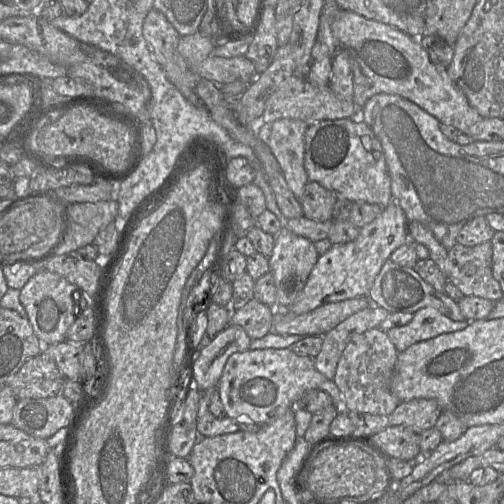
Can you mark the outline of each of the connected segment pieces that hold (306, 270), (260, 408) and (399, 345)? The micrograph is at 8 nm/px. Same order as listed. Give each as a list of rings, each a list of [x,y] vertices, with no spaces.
[[[285,226],[274,237],[274,248],[268,259],[276,286],[276,308],[283,309],[303,290],[319,255],[312,241]]]
[[[290,348],[248,349],[232,354],[223,369],[217,390],[226,415],[247,416],[257,424],[269,424],[294,407],[304,392],[320,389],[327,392],[339,410],[348,411],[345,399],[334,380],[328,379],[315,367],[314,358],[299,355]]]
[[[424,307],[414,313],[408,324],[392,328],[386,334],[397,351],[402,352],[415,343],[463,330],[471,321],[475,320],[454,321],[433,307]]]

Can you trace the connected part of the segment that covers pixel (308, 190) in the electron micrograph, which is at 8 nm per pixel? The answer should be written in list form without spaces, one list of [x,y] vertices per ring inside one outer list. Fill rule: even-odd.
[[[309,181],[305,185],[303,194],[299,198],[303,216],[319,222],[332,220],[336,201],[337,198],[330,191],[314,181]]]

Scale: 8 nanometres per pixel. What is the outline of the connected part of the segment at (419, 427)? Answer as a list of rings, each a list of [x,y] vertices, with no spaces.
[[[415,398],[399,403],[389,415],[389,426],[409,427],[415,432],[422,433],[435,426],[442,412],[436,400]]]

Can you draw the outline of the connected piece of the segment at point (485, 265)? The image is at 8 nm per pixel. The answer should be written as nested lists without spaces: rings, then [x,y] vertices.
[[[491,241],[464,246],[456,243],[447,253],[446,280],[454,284],[464,296],[475,296],[497,302],[503,298],[499,282],[493,276],[493,247]]]

